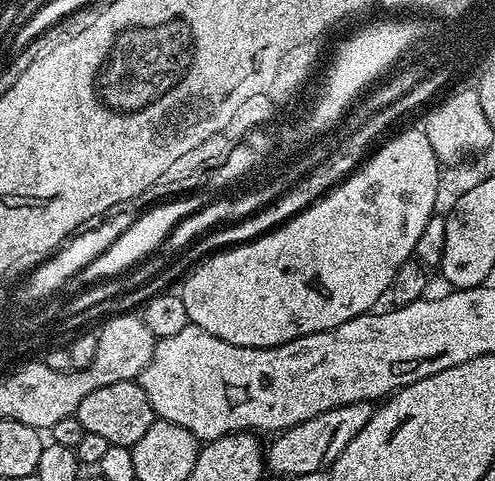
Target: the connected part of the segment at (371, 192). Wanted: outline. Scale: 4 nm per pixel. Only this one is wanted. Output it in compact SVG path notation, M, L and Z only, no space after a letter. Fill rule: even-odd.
M418 127L411 128L408 132L399 132L388 144L382 144L380 143L378 145L380 148L377 149L378 147L376 147L366 157L365 163L356 168L342 184L335 185L326 196L316 200L315 203L308 206L301 214L297 214L292 220L264 232L261 236L256 236L254 240L238 243L226 250L220 250L207 256L181 284L181 295L185 302L185 310L189 310L191 323L233 346L276 348L287 342L293 342L302 336L333 330L353 318L365 316L372 311L378 305L375 303L382 296L384 298L388 295L398 268L407 260L412 259L417 246L417 238L421 238L421 230L425 230L429 218L436 215L435 203L439 200L439 168L441 169L439 155L435 153L433 146L429 146L429 138Z

